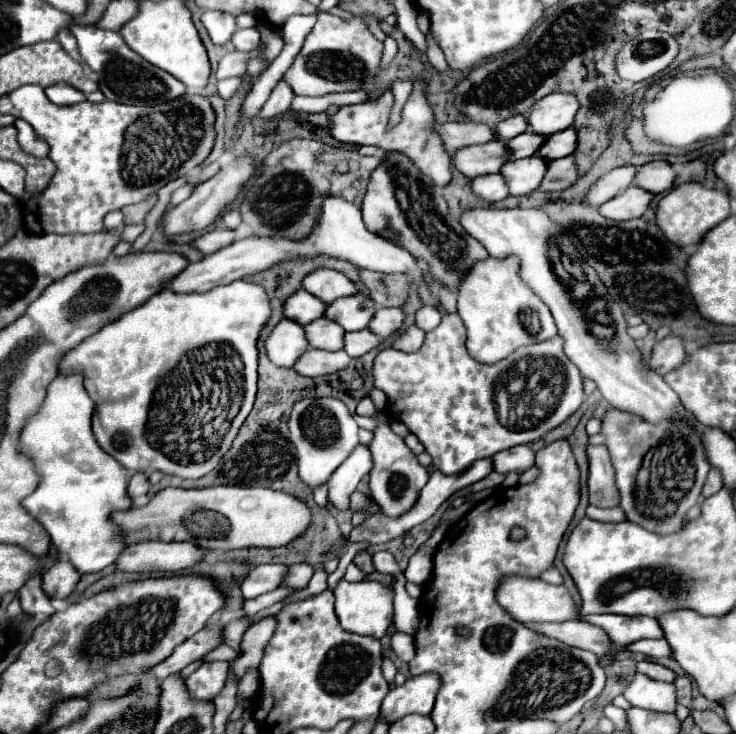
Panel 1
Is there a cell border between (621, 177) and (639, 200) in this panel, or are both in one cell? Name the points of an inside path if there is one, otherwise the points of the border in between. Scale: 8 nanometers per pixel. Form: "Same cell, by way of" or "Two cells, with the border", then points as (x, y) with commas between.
Two cells, with the border (597, 207), (618, 196), (618, 194), (621, 194), (625, 189), (633, 185)

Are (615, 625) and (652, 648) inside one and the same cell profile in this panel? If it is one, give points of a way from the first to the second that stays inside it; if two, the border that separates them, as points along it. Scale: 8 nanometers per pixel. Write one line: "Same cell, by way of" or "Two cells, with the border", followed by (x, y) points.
Two cells, with the border (627, 647), (630, 644), (637, 642), (638, 640), (664, 638)

